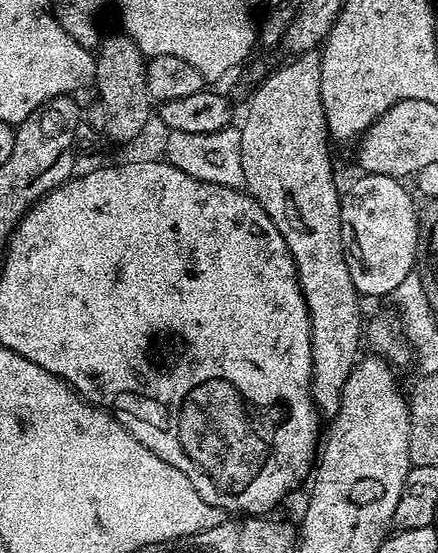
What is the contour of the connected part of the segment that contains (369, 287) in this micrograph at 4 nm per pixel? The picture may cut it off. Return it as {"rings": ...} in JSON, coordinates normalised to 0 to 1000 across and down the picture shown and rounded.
{"rings":[[[833,315],[820,316],[822,324],[806,333],[792,345],[783,345],[776,360],[776,403],[781,405],[781,441],[785,443],[785,454],[790,456],[790,485],[799,485],[799,506],[808,506],[808,521],[833,541],[840,539],[868,539],[874,535],[893,535],[902,523],[909,521],[909,514],[916,514],[918,506],[927,505],[927,499],[936,499],[945,492],[950,477],[950,443],[954,441],[954,405],[961,396],[950,389],[950,373],[941,367],[941,358],[932,353],[932,344],[922,338],[925,331],[911,322],[893,322],[879,315]]]}

